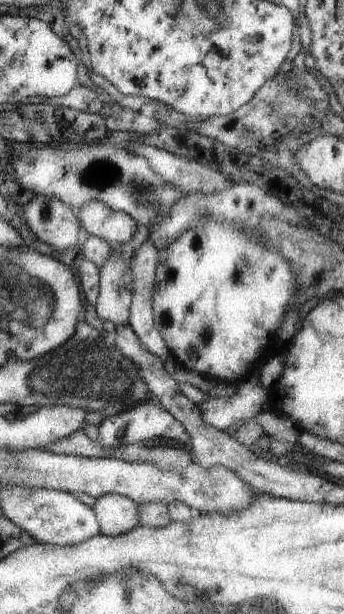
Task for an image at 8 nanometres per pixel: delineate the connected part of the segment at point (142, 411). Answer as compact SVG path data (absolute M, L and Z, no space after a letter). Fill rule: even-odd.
M149 397L146 401L141 401L124 411L112 412L108 417L103 417L97 427L98 444L101 444L102 447L107 447L109 450L121 445L126 445L127 443L150 444L151 438L169 438L169 440L179 440L179 442L190 444L189 435L183 428L183 425L176 418L173 418L173 416L160 405L160 402L153 397Z

